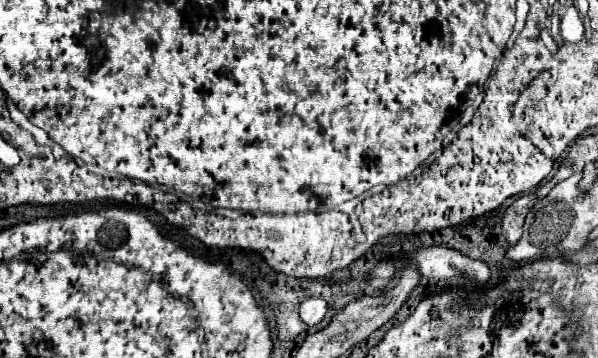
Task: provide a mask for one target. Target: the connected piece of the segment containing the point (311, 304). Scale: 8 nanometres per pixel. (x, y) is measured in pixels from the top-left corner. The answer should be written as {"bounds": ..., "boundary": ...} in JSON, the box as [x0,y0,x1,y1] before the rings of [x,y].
{"bounds":[299,298,329,326],"boundary":[[[309,298],[309,300],[305,300],[305,302],[301,304],[299,316],[301,316],[301,320],[303,320],[305,324],[315,326],[315,324],[319,324],[319,322],[325,318],[327,310],[329,310],[329,306],[327,306],[327,302],[325,302],[323,298]]]}

